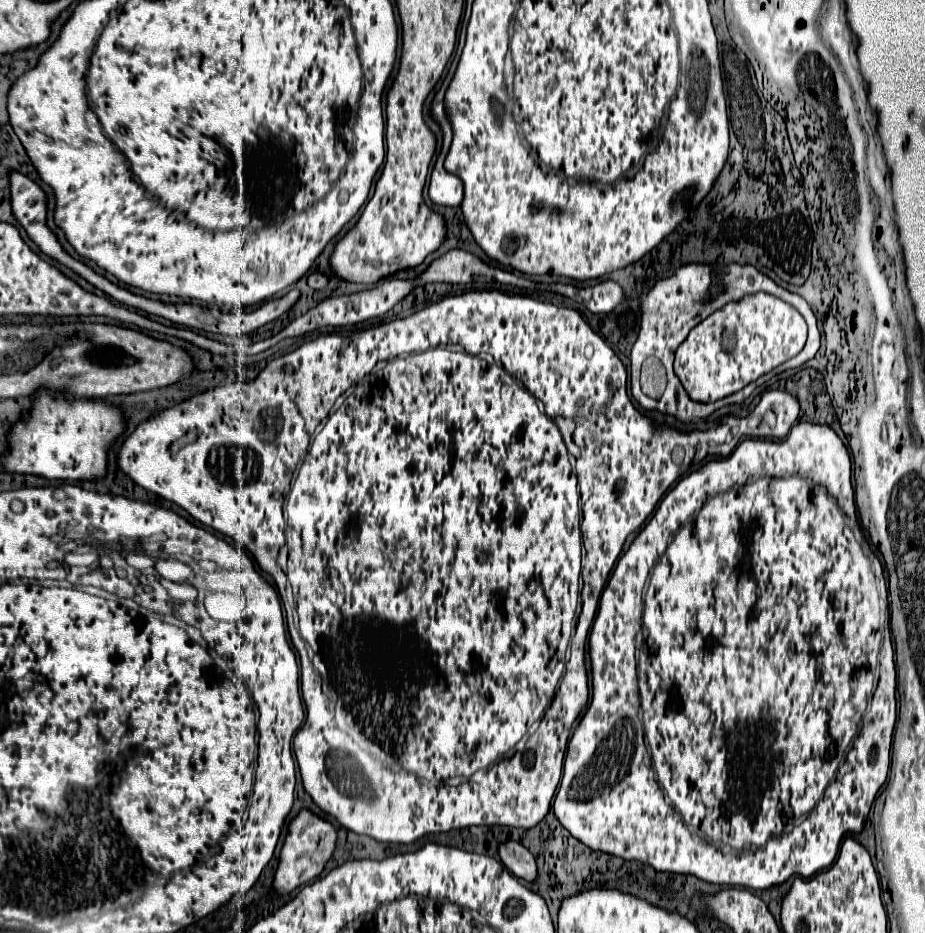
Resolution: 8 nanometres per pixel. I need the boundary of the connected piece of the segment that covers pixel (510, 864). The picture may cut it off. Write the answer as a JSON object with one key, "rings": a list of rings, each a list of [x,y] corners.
{"rings":[[[506,842],[498,848],[500,860],[502,864],[516,874],[518,878],[524,878],[528,882],[534,882],[538,876],[538,868],[536,868],[536,860],[534,856],[520,844],[520,842]]]}

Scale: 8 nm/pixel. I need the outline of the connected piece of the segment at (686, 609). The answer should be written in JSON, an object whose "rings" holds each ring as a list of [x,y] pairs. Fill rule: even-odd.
{"rings":[[[798,422],[794,424],[794,428],[784,440],[776,440],[776,442],[746,438],[732,450],[730,456],[722,460],[710,460],[702,468],[686,474],[662,498],[650,522],[640,530],[640,534],[634,538],[626,554],[618,560],[602,592],[598,614],[588,638],[588,654],[590,654],[590,670],[592,670],[592,700],[568,742],[568,750],[564,758],[566,770],[560,780],[560,792],[554,798],[554,814],[558,822],[576,840],[586,844],[590,850],[606,852],[624,860],[650,864],[658,872],[692,874],[712,884],[766,890],[766,888],[784,884],[792,876],[810,878],[816,872],[832,866],[842,838],[846,834],[862,832],[868,812],[890,774],[892,743],[899,704],[895,646],[894,642],[882,640],[882,624],[880,624],[880,598],[878,598],[876,580],[884,580],[882,564],[878,558],[870,558],[872,560],[870,564],[868,556],[864,554],[860,546],[860,542],[866,544],[866,534],[856,516],[850,468],[852,468],[852,460],[850,460],[848,448],[838,438],[838,434],[826,424]],[[846,516],[848,516],[848,522],[854,526],[860,542],[854,538],[854,532],[848,526]],[[646,580],[648,580],[648,588],[644,592],[644,608],[642,608],[642,588]],[[640,626],[642,626],[642,644],[636,648],[636,634],[640,632]],[[878,666],[880,666],[880,680],[878,680],[878,686],[874,686],[874,670]],[[636,668],[638,668],[640,700],[636,692]],[[752,700],[754,702],[758,700],[764,712],[756,712],[756,710],[752,712]],[[688,826],[702,832],[708,840],[702,834],[698,836],[690,832]]]}

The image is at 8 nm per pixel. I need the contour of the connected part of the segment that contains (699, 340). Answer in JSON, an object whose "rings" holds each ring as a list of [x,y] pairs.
{"rings":[[[758,292],[758,296],[746,296],[736,304],[726,304],[692,328],[676,352],[674,370],[692,400],[714,402],[742,390],[764,372],[796,356],[806,344],[806,334],[806,322],[796,308],[766,292]]]}

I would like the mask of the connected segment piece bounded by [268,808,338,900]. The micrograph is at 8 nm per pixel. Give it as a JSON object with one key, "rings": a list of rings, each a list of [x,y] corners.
{"rings":[[[302,808],[298,812],[298,816],[294,816],[288,824],[288,834],[286,834],[282,850],[280,850],[278,868],[274,872],[274,882],[272,882],[272,894],[268,896],[268,900],[274,900],[274,896],[286,896],[286,894],[294,892],[298,886],[304,886],[306,882],[320,876],[326,862],[332,858],[332,854],[336,850],[336,840],[338,840],[336,828],[330,822],[326,822],[326,820],[318,818],[316,814],[312,814],[310,810]]]}

